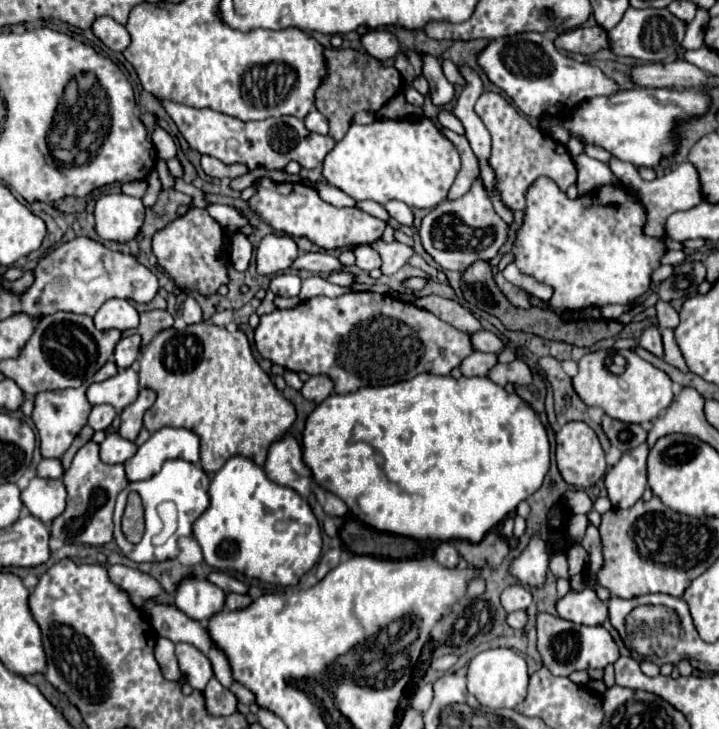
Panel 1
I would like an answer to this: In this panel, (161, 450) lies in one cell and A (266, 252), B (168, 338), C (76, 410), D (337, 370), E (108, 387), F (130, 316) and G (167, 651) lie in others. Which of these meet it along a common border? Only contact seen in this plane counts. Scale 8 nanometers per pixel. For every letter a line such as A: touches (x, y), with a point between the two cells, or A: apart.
A: apart
B: touches (187, 430)
C: apart
D: apart
E: apart
F: apart
G: apart

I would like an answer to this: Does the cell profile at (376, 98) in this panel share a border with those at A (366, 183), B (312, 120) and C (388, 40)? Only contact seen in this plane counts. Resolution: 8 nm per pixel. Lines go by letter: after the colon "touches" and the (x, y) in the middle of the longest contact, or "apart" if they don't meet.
A: touches (344, 134)
B: touches (325, 118)
C: touches (374, 56)

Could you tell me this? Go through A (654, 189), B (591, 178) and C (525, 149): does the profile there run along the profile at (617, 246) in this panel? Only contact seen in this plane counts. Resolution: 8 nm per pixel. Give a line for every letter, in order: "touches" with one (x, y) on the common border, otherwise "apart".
A: touches (646, 215)
B: touches (596, 188)
C: touches (535, 179)

